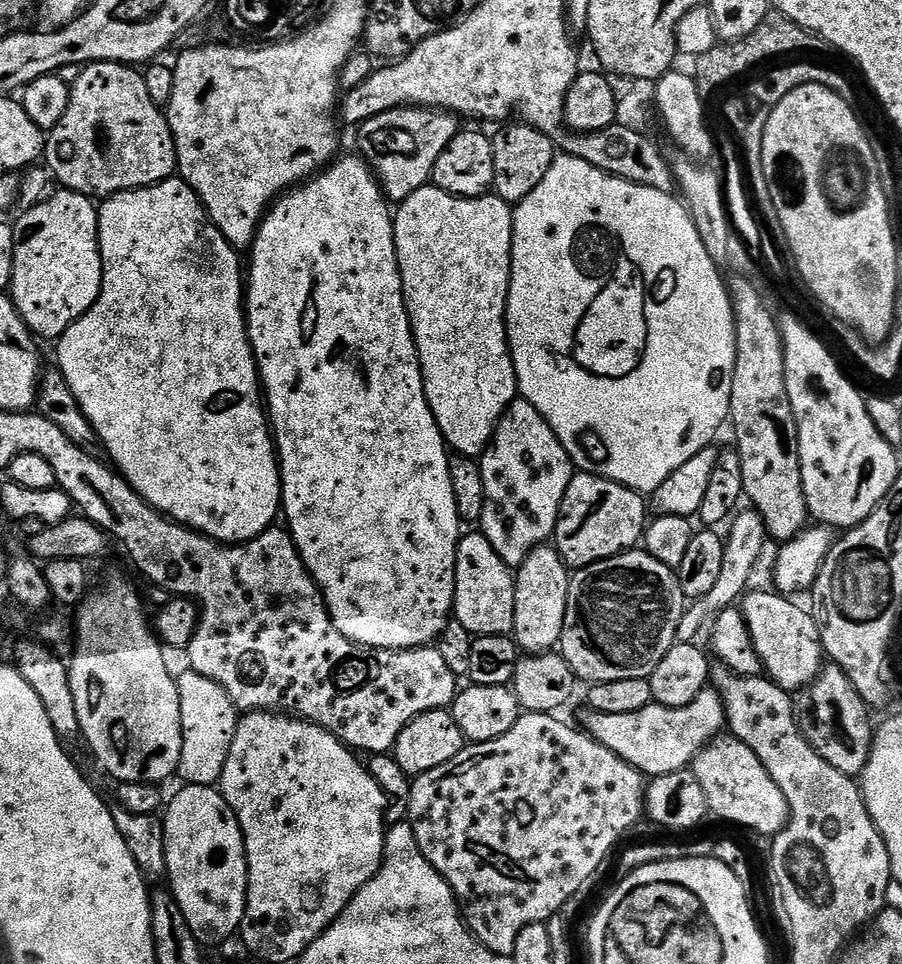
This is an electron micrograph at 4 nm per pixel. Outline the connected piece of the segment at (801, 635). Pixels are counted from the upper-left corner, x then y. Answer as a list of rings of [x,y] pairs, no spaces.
[[[775,590],[769,592],[749,591],[742,600],[742,611],[750,638],[756,648],[757,656],[763,664],[767,679],[776,683],[783,692],[795,694],[800,689],[811,684],[820,675],[826,664],[824,643],[820,637],[820,627],[816,625],[816,617],[807,607],[795,604],[795,599],[789,598]]]

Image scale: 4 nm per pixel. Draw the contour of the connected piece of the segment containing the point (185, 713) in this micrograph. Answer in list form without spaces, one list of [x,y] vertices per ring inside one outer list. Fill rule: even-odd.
[[[184,670],[184,673],[179,673],[178,694],[180,695],[180,709],[182,710],[182,758],[178,769],[179,779],[184,779],[185,785],[219,785],[220,775],[226,766],[226,758],[230,754],[230,742],[234,742],[238,710],[233,706],[232,699],[228,697],[226,690],[222,690],[222,686],[218,686],[210,678],[191,670]]]

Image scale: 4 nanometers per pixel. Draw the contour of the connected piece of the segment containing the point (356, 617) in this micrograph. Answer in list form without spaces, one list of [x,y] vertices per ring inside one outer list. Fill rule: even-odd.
[[[356,154],[343,156],[341,155],[327,168],[317,172],[312,179],[304,181],[303,184],[291,189],[287,194],[281,195],[264,213],[264,218],[260,221],[260,228],[256,232],[256,240],[252,243],[250,249],[252,261],[249,264],[247,261],[246,264],[244,319],[248,321],[248,337],[252,343],[252,352],[256,355],[256,368],[260,371],[260,382],[266,389],[266,412],[270,417],[270,428],[274,433],[276,455],[280,466],[282,516],[283,519],[288,519],[288,524],[286,523],[287,531],[292,533],[292,540],[296,543],[301,558],[304,559],[304,565],[308,567],[308,572],[320,588],[320,592],[324,596],[324,605],[328,607],[330,618],[334,622],[334,626],[338,626],[341,634],[353,640],[355,644],[361,644],[367,648],[385,648],[386,650],[401,652],[404,648],[423,648],[439,641],[444,629],[448,626],[449,616],[453,611],[456,598],[456,546],[460,543],[462,535],[462,521],[458,514],[458,506],[454,502],[454,482],[450,482],[450,466],[448,465],[450,449],[444,443],[444,435],[438,430],[438,422],[434,422],[434,414],[430,410],[428,399],[424,393],[420,355],[416,352],[416,339],[412,336],[412,323],[408,317],[408,307],[404,301],[402,274],[398,270],[398,254],[394,246],[394,226],[392,225],[394,208],[388,197],[385,196],[379,180],[376,179],[376,173],[368,167],[368,163]]]

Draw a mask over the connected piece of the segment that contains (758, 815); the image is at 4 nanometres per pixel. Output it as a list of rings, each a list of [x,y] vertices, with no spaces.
[[[721,734],[710,741],[696,755],[690,770],[702,782],[702,790],[706,790],[706,802],[713,817],[721,816],[740,828],[761,832],[765,838],[775,836],[788,825],[788,803],[782,790],[778,790],[778,782],[758,762],[758,754],[735,736]]]

